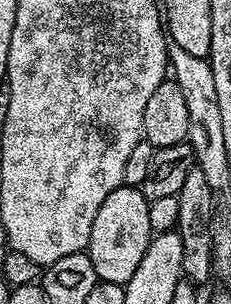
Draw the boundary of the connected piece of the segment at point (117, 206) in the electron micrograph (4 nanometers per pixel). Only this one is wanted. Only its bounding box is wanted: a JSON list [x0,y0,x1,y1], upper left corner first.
[87,186,155,285]

